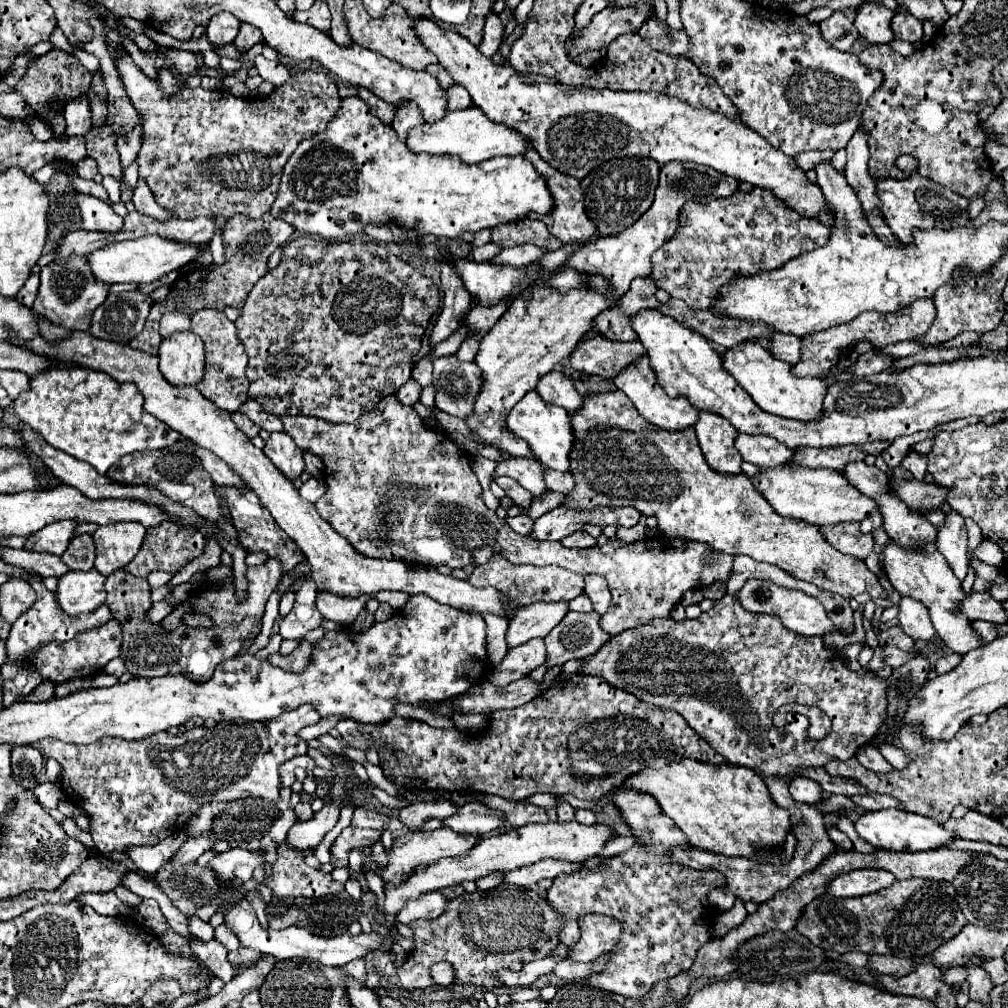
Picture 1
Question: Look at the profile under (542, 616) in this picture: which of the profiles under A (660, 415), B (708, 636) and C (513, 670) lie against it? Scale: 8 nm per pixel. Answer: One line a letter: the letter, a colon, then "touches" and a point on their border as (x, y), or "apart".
A: apart
B: apart
C: touches (526, 641)

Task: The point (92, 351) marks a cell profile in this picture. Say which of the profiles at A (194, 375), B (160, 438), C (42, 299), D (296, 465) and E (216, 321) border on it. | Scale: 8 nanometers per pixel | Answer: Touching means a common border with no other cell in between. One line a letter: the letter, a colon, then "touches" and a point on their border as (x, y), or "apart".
A: touches (166, 378)
B: touches (138, 390)
C: touches (80, 330)
D: touches (276, 466)
E: touches (212, 401)

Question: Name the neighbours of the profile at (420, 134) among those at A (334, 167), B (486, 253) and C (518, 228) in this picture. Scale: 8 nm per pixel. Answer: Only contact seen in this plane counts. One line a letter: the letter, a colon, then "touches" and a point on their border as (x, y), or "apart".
A: touches (457, 156)
B: apart
C: apart

